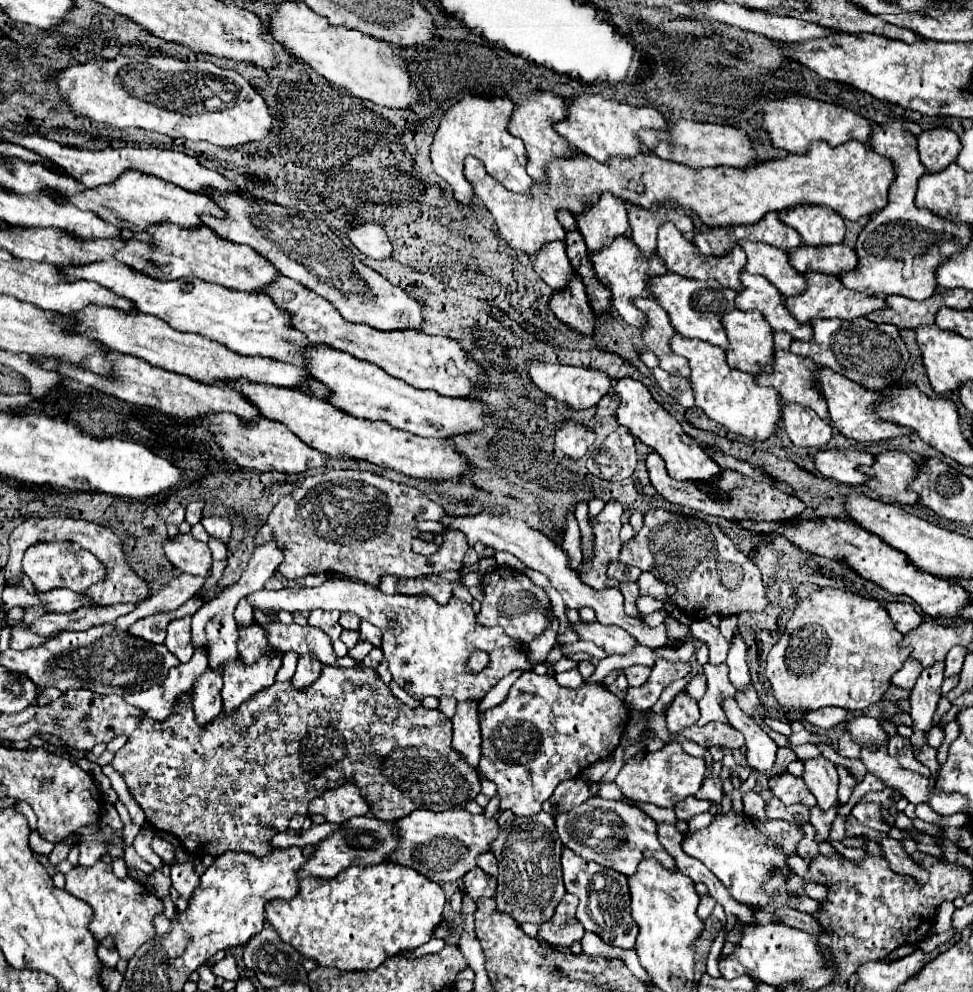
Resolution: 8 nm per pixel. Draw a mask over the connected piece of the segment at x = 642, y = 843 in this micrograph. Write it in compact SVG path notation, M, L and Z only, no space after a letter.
M591 797L577 809L555 815L555 825L565 847L573 849L587 861L611 867L615 871L621 871L623 875L635 875L637 865L643 859L655 859L667 871L675 871L675 859L657 839L657 823L639 807L603 797Z

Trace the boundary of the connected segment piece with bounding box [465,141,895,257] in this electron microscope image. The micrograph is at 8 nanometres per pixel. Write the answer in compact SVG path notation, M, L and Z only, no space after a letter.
M859 141L843 143L835 149L827 147L827 143L813 143L807 151L809 151L807 155L791 155L789 153L781 159L763 161L763 163L759 163L755 167L747 167L747 169L715 167L715 169L701 169L701 171L683 167L675 161L661 159L655 153L639 155L639 159L613 159L611 163L595 163L595 159L591 159L583 153L577 153L575 157L557 159L555 163L551 163L551 167L549 167L551 183L547 187L535 185L533 197L523 195L523 193L513 193L513 191L505 189L501 183L497 183L495 179L489 179L489 173L485 171L483 163L479 163L479 159L475 159L475 157L465 159L465 177L473 183L477 197L483 199L485 207L491 211L495 223L499 225L499 233L503 235L503 239L513 249L523 251L529 257L537 255L547 243L565 239L565 227L557 219L559 209L567 209L573 215L585 213L607 191L613 193L615 197L623 199L625 203L631 203L631 205L643 207L643 209L651 209L655 203L675 203L683 209L689 209L693 215L697 215L697 219L705 227L711 227L711 229L713 227L727 227L727 225L753 225L753 223L759 223L763 219L763 215L767 215L769 211L779 213L779 211L791 209L795 205L825 205L849 221L857 221L859 217L873 215L875 211L881 211L887 205L887 189L895 179L893 165L887 157L877 155L871 147L865 149L865 145Z

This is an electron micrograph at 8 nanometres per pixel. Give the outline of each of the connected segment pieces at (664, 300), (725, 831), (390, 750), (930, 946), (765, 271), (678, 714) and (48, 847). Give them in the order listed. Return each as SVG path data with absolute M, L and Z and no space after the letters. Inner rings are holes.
M675 273L653 277L649 283L649 291L657 297L657 303L669 313L671 323L679 335L707 341L707 343L719 345L723 349L729 347L729 339L727 339L721 319L725 313L735 309L737 291L719 287L719 283L715 283L713 279L711 281L695 281L695 279L683 279L681 275L675 275Z
M729 811L727 815L719 815L709 827L705 827L705 829L699 829L697 833L685 833L685 839L683 839L683 851L687 853L687 855L691 855L691 857L695 857L695 859L699 859L711 873L715 873L717 877L719 877L719 881L729 889L733 883L761 883L763 887L761 887L761 893L765 893L765 905L759 905L759 907L767 907L767 905L789 905L789 901L791 899L799 899L797 895L789 895L787 893L787 877L789 877L789 873L791 873L791 869L789 869L789 865L787 865L787 859L789 857L793 857L793 855L797 855L797 845L799 845L799 841L805 837L805 833L803 833L803 829L801 829L801 825L791 825L791 823L785 823L785 821L777 821L777 819L769 819L769 821L757 821L757 819L753 819L753 817L745 817L743 813L733 813L733 811Z
M323 667L321 677L303 693L295 691L291 683L273 683L273 687L267 687L267 691L259 691L259 695L251 699L251 703L243 703L243 707L239 707L239 715L231 715L231 719L225 719L225 723L221 719L215 719L213 723L207 725L207 729L199 727L193 721L193 707L183 707L183 711L175 711L175 715L171 715L171 719L167 721L143 719L141 727L133 731L127 743L115 753L115 759L111 765L121 773L131 795L145 811L147 823L151 823L153 827L159 827L159 831L175 835L181 841L181 845L187 849L187 853L193 855L193 859L203 857L207 853L221 855L225 851L247 851L253 855L267 855L273 849L269 845L269 839L275 833L285 831L289 825L289 819L295 813L305 815L309 801L313 801L317 795L321 795L327 789L341 787L343 783L355 783L361 789L361 795L365 797L365 801L371 805L373 815L385 821L387 819L397 821L415 809L433 809L433 811L463 809L471 799L477 797L481 789L479 773L471 771L471 767L467 767L467 763L463 763L463 759L459 759L459 755L451 747L451 719L445 717L437 709L425 709L425 707L409 709L391 693L391 689L381 681L381 677L369 667L357 667L357 669Z
M949 929L947 932L942 934L934 934L919 943L919 948L928 954L932 952L938 945L950 940L954 936L955 932L953 929Z
M739 241L739 245L747 253L747 273L765 275L785 297L797 297L807 289L807 281L791 267L783 249L753 241Z
M679 693L671 701L671 705L669 705L665 715L667 715L667 729L671 733L679 733L685 727L691 727L691 725L697 723L697 719L699 719L699 705L687 693Z
M35 829L35 831L31 833L31 837L29 837L29 847L31 847L31 851L33 851L35 855L49 857L49 853L51 853L51 851L53 851L53 847L55 847L55 843L51 843L51 841L43 839L43 837L39 835L39 831Z

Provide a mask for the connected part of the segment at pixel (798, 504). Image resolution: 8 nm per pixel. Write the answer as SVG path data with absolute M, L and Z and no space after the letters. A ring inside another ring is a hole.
M649 453L647 455L647 471L649 471L649 479L653 483L653 487L669 501L675 505L683 505L689 507L693 511L703 511L707 515L715 515L715 517L723 517L727 521L787 521L793 519L797 515L803 513L805 503L801 499L797 499L791 493L785 493L773 485L767 483L755 483L751 477L745 477L737 471L731 469L723 469L719 471L719 475L715 475L713 481L701 481L701 483L693 483L693 481L675 481L669 477L665 463L661 459L659 453Z

